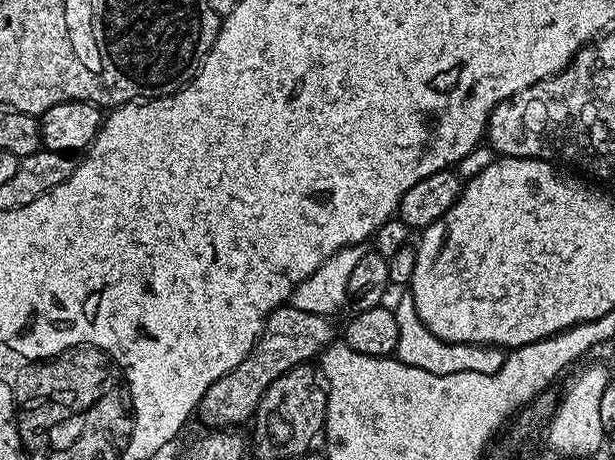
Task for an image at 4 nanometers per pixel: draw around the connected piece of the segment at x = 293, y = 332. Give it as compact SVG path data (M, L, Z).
M291 306L273 310L267 320L264 321L264 333L257 340L252 355L247 356L234 370L230 370L230 374L218 378L218 382L214 382L214 386L210 386L210 390L206 390L198 409L198 416L201 416L208 423L205 425L216 430L228 430L233 426L240 426L236 424L247 425L256 415L256 407L262 398L262 394L266 394L266 390L272 383L278 378L282 378L282 374L286 374L290 369L297 368L299 364L315 361L320 353L337 339L337 329L336 332L332 329L331 322L332 320L328 316L306 313L305 310L298 310Z

